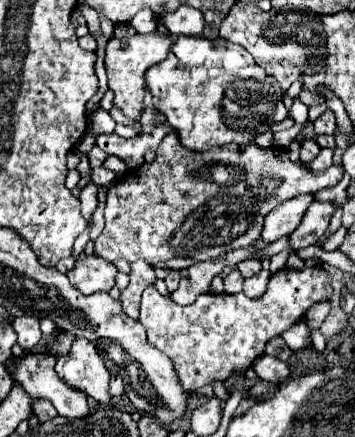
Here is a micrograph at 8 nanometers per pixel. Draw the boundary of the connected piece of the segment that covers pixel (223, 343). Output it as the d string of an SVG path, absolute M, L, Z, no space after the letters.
M285 267L277 273L273 273L269 279L267 291L259 299L249 299L243 293L237 293L237 295L203 293L191 305L181 307L181 305L173 303L169 297L159 295L159 291L151 285L143 291L143 297L141 297L139 323L145 327L149 343L171 357L183 387L187 391L197 391L197 389L209 385L211 381L227 381L233 373L243 375L253 365L253 361L265 353L265 345L273 337L283 335L287 329L291 329L295 323L299 323L311 305L321 303L321 301L331 301L331 297L333 297L333 287L331 287L329 273L315 271L315 267L301 269L301 271Z

